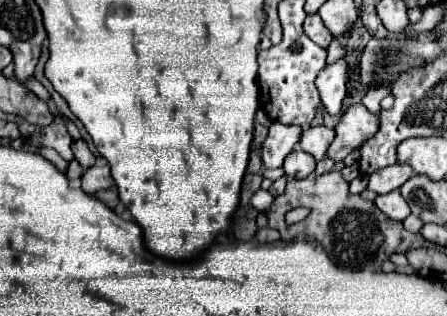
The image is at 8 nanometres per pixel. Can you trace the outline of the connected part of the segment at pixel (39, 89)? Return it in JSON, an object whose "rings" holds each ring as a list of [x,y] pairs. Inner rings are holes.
{"rings":[[[29,77],[23,85],[25,85],[29,91],[33,91],[37,97],[41,97],[43,101],[49,101],[49,93],[47,93],[47,89],[45,89],[35,77]]]}

